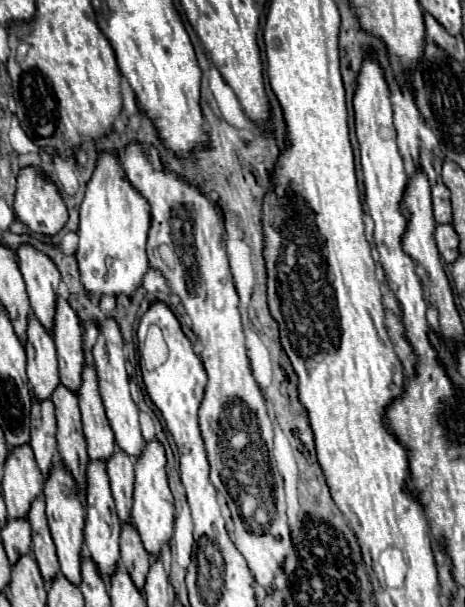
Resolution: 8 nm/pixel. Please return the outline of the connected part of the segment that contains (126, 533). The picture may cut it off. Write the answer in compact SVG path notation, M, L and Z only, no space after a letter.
M132 523L122 527L120 553L122 553L122 567L126 569L126 573L130 573L130 579L134 581L136 589L144 591L146 573L150 569L150 555L146 553L140 535Z

